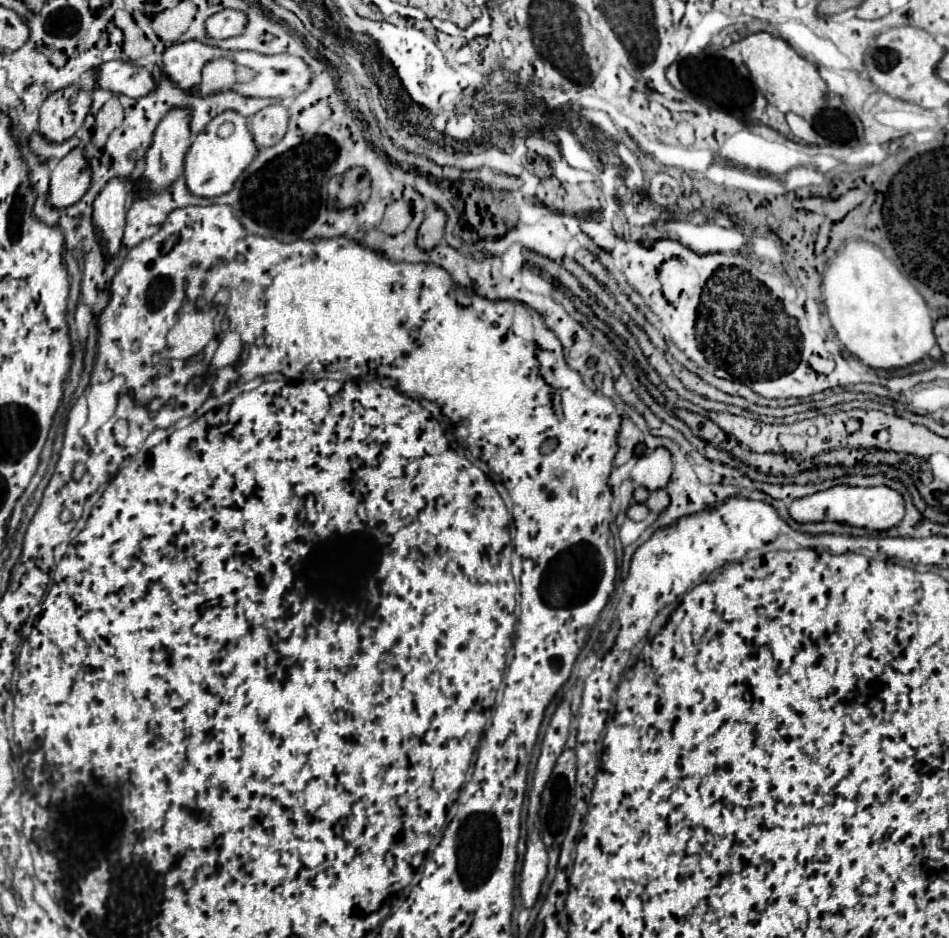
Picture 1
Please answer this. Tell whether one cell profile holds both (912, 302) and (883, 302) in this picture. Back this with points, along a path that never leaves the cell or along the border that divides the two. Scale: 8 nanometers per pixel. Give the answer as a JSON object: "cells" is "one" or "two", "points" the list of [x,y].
{"cells":"one","points":[[898,305]]}

